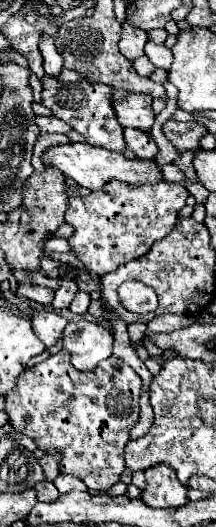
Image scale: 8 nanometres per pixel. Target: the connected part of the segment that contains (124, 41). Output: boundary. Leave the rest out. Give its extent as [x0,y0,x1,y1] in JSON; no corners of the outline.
[118,22,148,60]

